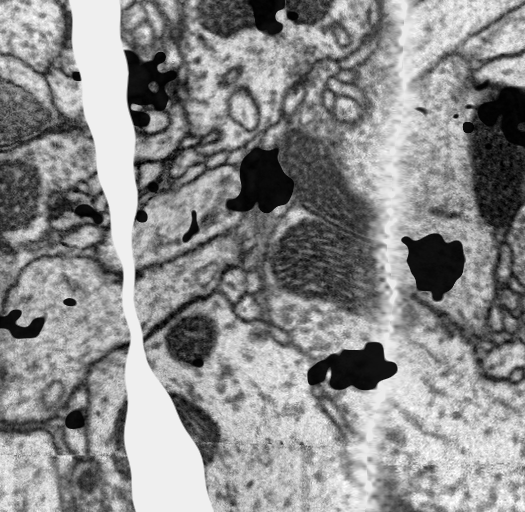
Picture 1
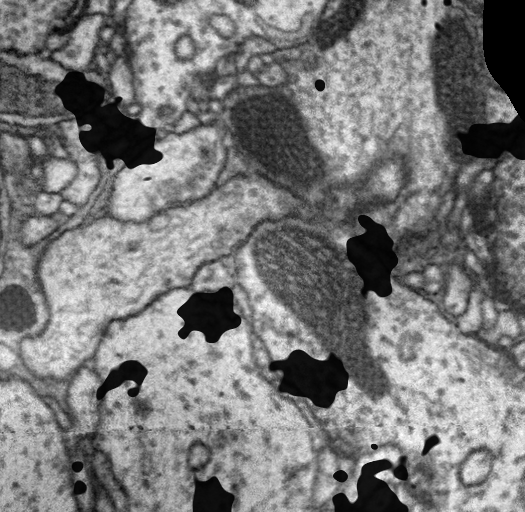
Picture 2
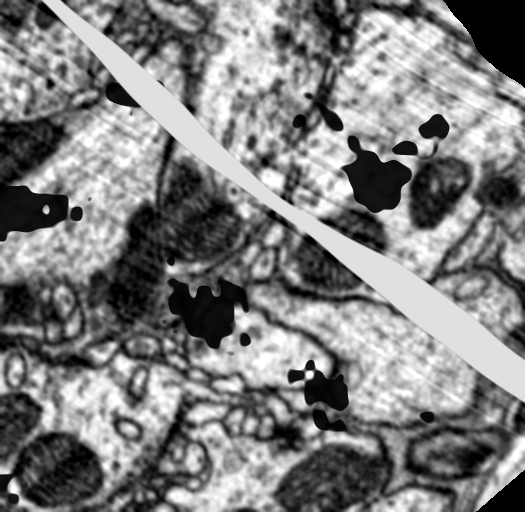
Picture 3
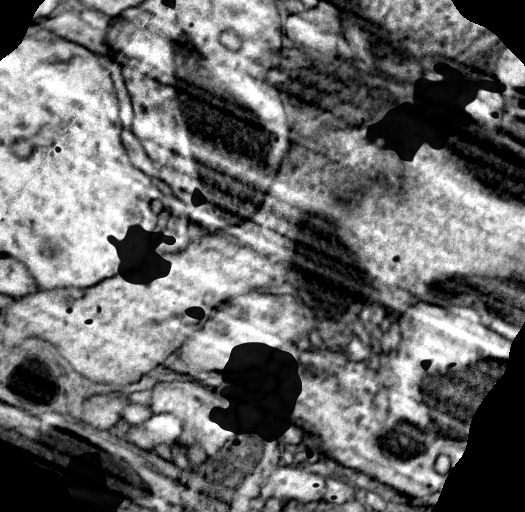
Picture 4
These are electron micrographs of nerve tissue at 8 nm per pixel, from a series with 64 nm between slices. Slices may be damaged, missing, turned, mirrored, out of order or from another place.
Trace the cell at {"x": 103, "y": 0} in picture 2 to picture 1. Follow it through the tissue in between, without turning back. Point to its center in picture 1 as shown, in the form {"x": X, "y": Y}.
{"x": 142, "y": 35}

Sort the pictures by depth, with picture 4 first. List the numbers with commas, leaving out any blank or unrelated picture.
4, 2, 1, 3

